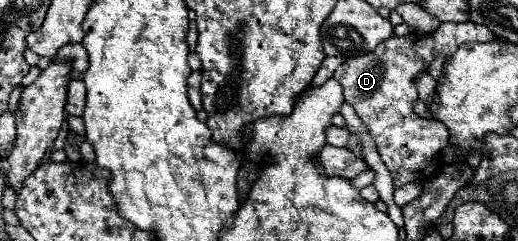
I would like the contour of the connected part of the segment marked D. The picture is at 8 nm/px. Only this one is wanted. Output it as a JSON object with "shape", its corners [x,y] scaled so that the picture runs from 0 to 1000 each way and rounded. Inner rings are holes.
{"shape":[[[851,95],[847,120],[828,145],[759,145],[728,187],[720,220],[674,237],[651,278],[647,328],[662,353],[666,419],[685,444],[689,477],[708,519],[739,676],[759,726],[763,776],[824,751],[851,676],[847,635],[867,602],[863,527],[832,494],[813,494],[797,452],[809,411],[805,320],[828,286],[844,228],[867,245],[902,170],[940,178],[956,162],[948,120],[921,95]]]}

